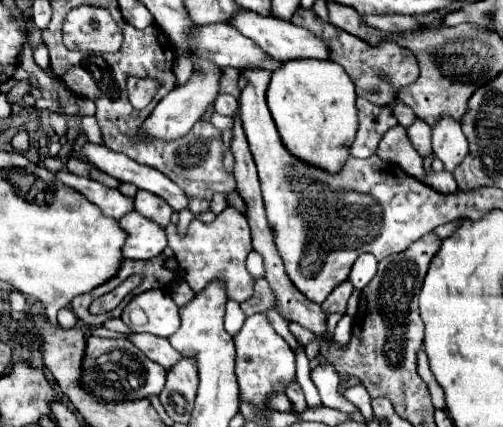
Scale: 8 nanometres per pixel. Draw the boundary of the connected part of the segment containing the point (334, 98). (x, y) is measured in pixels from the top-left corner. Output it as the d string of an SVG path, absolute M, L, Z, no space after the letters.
M287 61L279 71L271 75L271 83L267 89L267 105L271 109L275 127L279 137L289 153L307 165L315 165L327 173L339 173L339 169L349 159L349 147L355 141L359 121L357 121L357 105L355 105L355 85L347 77L345 69L331 61Z

